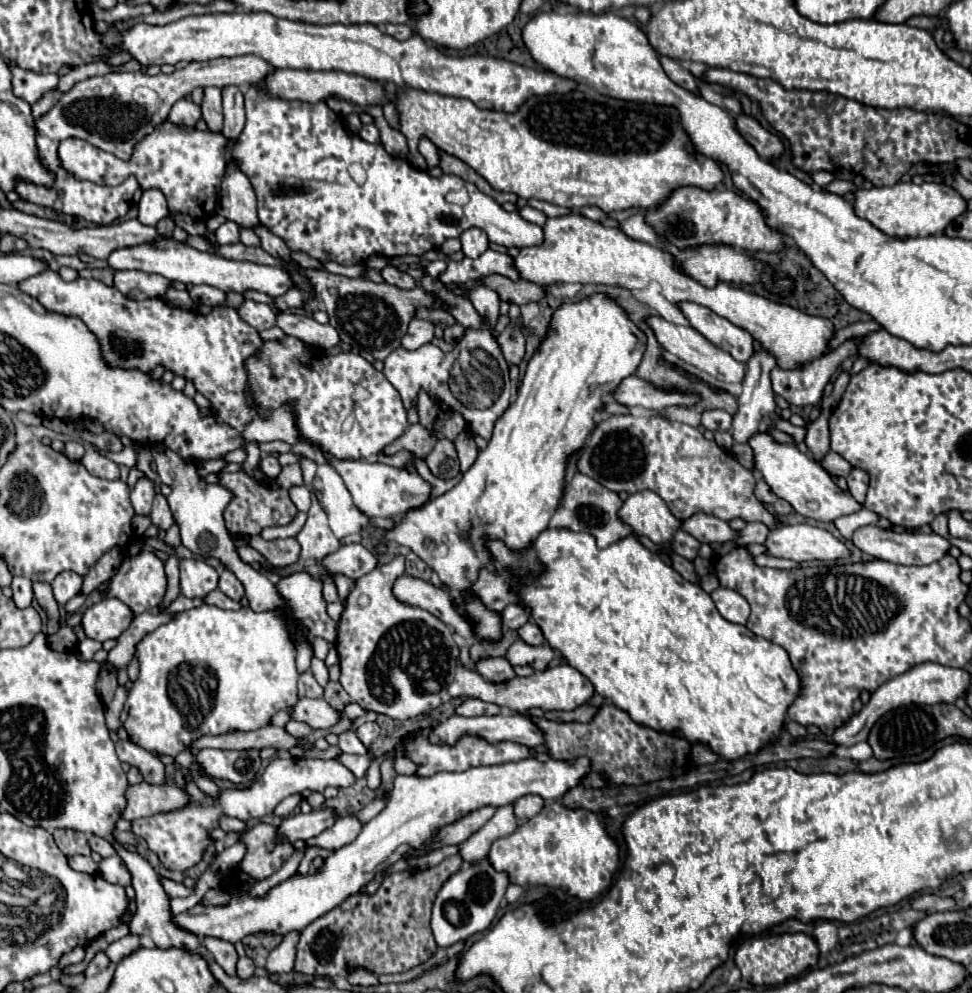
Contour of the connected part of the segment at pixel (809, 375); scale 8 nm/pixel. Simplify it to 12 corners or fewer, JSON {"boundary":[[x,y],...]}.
{"boundary":[[856,344],[772,370],[772,389],[788,404],[820,404],[824,386]]}

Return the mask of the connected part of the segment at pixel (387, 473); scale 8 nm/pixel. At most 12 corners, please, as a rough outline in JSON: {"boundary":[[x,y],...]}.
{"boundary":[[324,456],[354,504],[390,529],[432,494],[416,472]]}

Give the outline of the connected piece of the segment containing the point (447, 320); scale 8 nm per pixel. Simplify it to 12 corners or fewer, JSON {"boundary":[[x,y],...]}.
{"boundary":[[418,308],[416,318],[440,324],[442,328],[454,324],[446,310]]}

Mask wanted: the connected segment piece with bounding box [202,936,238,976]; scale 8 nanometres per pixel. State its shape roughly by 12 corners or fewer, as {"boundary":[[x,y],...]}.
{"boundary":[[202,938],[204,948],[214,962],[228,974],[236,976],[238,954],[234,944]]}

